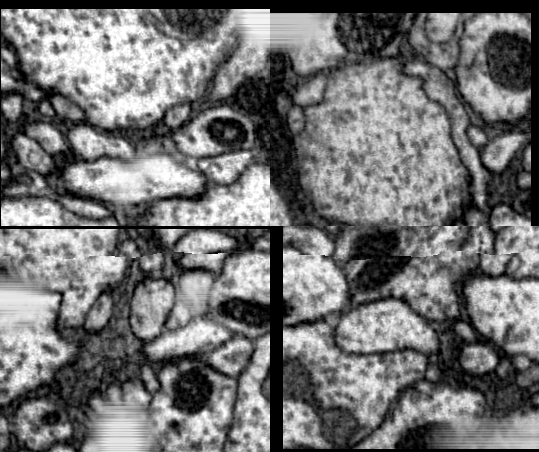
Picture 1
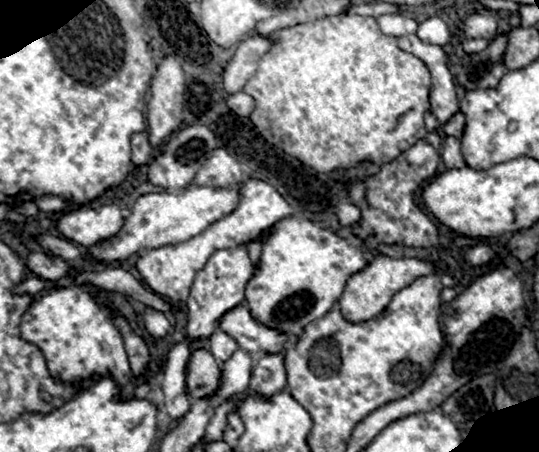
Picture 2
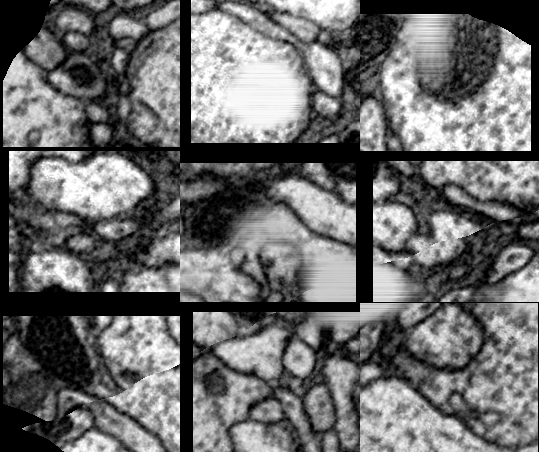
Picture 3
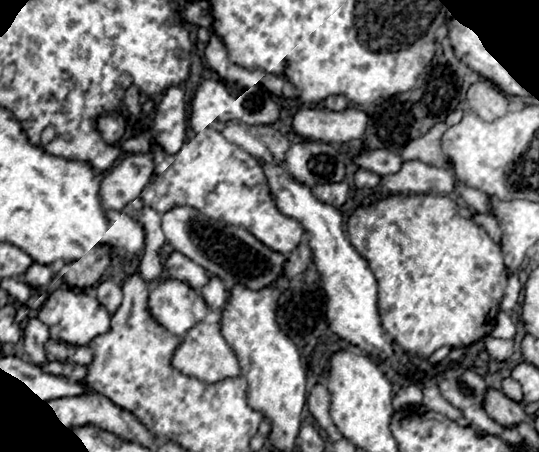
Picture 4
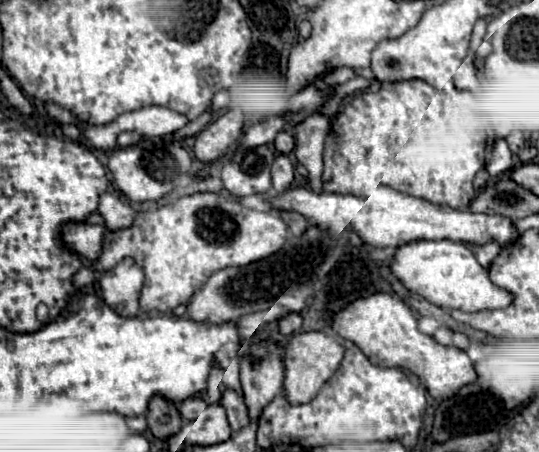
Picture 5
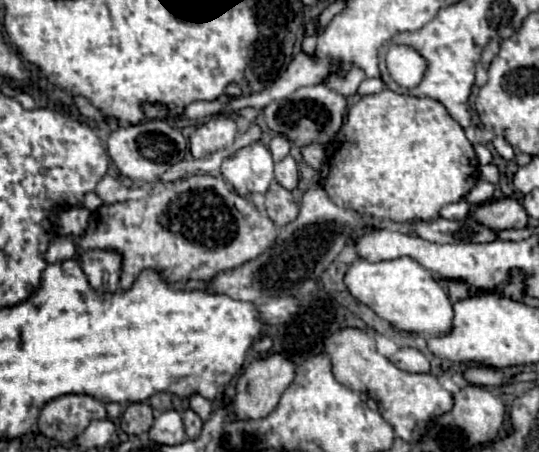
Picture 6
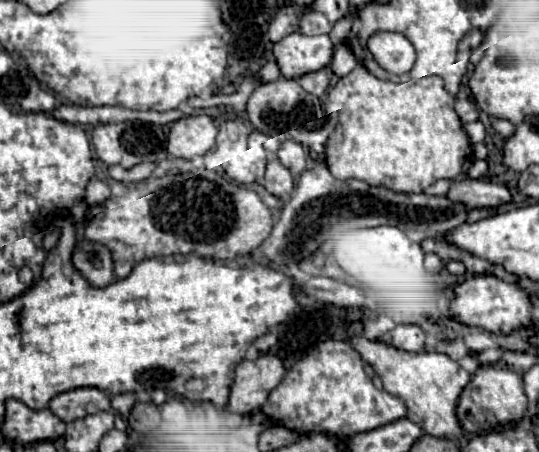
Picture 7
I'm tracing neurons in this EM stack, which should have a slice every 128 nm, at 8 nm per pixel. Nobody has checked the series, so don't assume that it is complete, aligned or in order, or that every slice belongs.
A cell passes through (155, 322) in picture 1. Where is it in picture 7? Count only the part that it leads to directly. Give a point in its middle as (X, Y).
(146, 418)

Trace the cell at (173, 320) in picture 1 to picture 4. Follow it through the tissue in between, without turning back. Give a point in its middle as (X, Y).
(179, 267)

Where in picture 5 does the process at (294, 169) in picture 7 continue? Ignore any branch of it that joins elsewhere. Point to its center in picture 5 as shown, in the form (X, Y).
(282, 171)

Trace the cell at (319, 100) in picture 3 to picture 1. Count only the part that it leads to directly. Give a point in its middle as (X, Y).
(296, 120)

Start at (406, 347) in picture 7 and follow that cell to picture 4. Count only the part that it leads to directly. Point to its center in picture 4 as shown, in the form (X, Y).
(311, 444)

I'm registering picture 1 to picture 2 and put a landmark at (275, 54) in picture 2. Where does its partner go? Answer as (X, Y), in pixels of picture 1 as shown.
(341, 95)

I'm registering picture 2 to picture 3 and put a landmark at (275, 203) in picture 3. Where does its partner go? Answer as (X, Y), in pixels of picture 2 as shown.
(265, 192)

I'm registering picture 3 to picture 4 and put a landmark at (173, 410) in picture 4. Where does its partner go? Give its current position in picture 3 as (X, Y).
(137, 398)

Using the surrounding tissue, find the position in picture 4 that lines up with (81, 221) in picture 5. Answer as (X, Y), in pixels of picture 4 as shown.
(143, 101)

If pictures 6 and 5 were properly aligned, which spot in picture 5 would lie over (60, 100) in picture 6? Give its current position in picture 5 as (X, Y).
(56, 124)

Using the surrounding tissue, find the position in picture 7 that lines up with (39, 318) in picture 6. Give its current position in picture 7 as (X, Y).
(44, 310)

